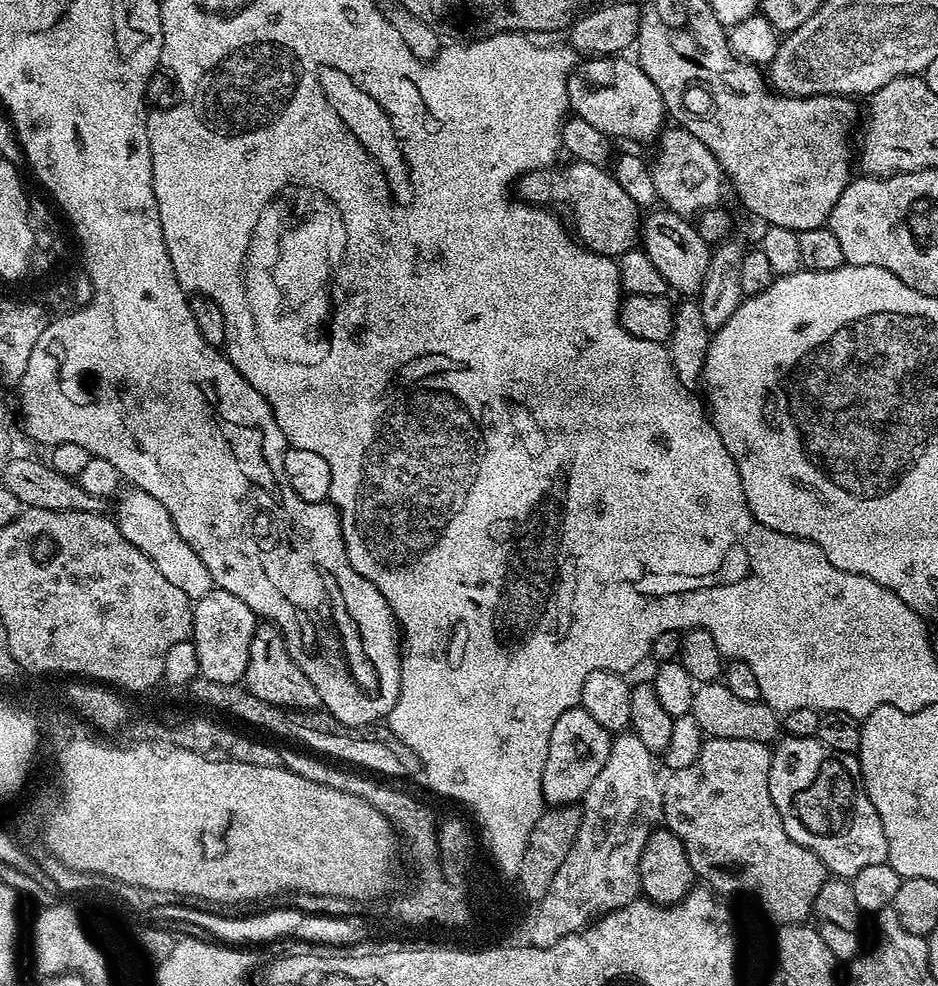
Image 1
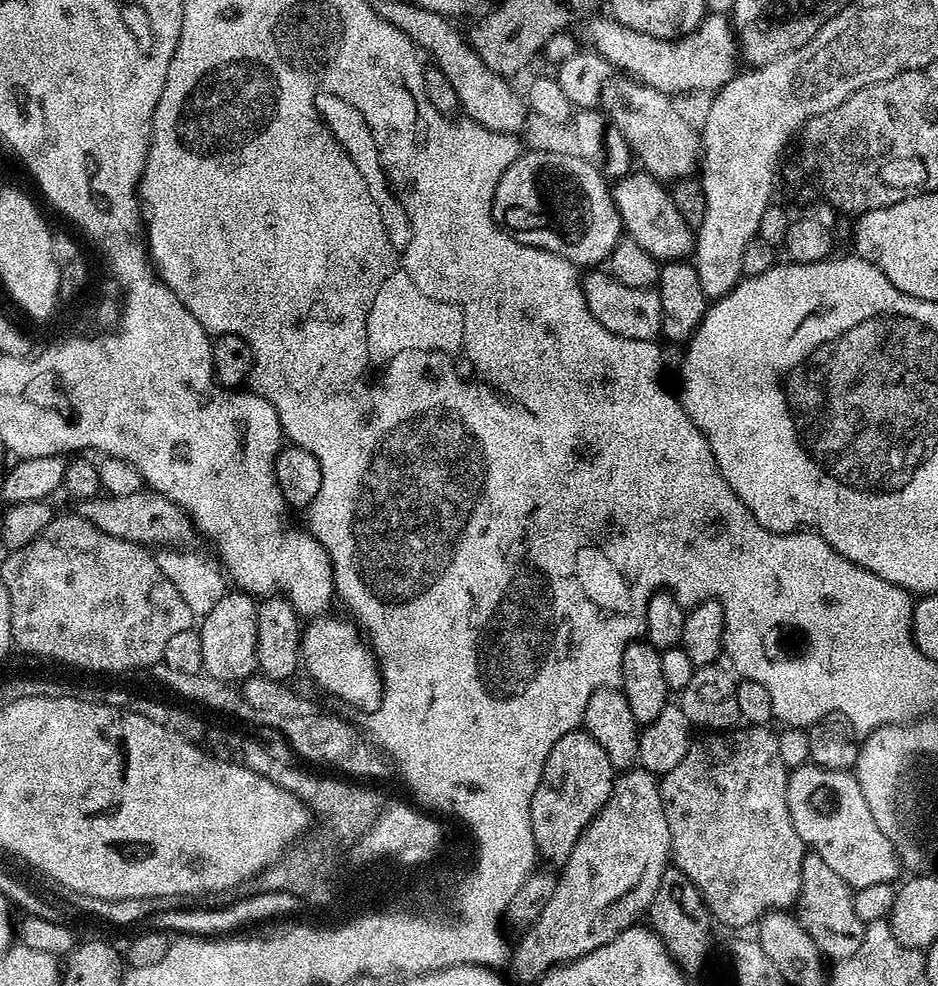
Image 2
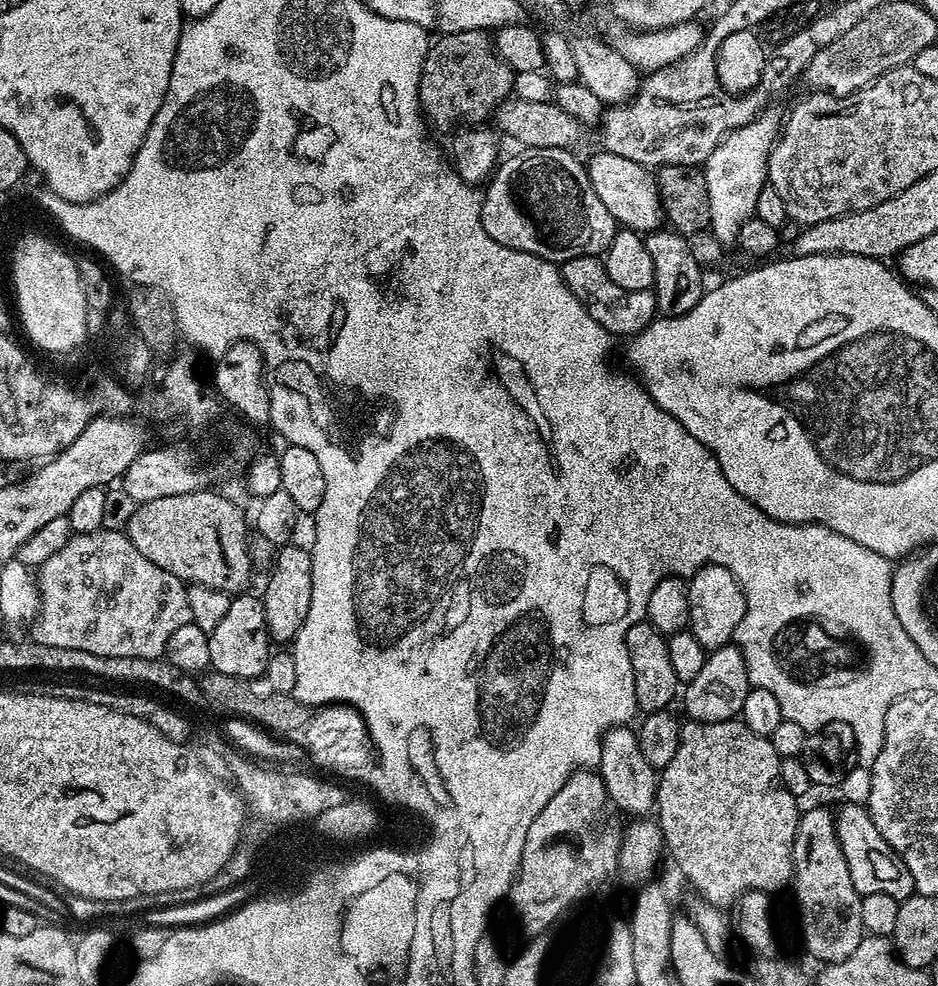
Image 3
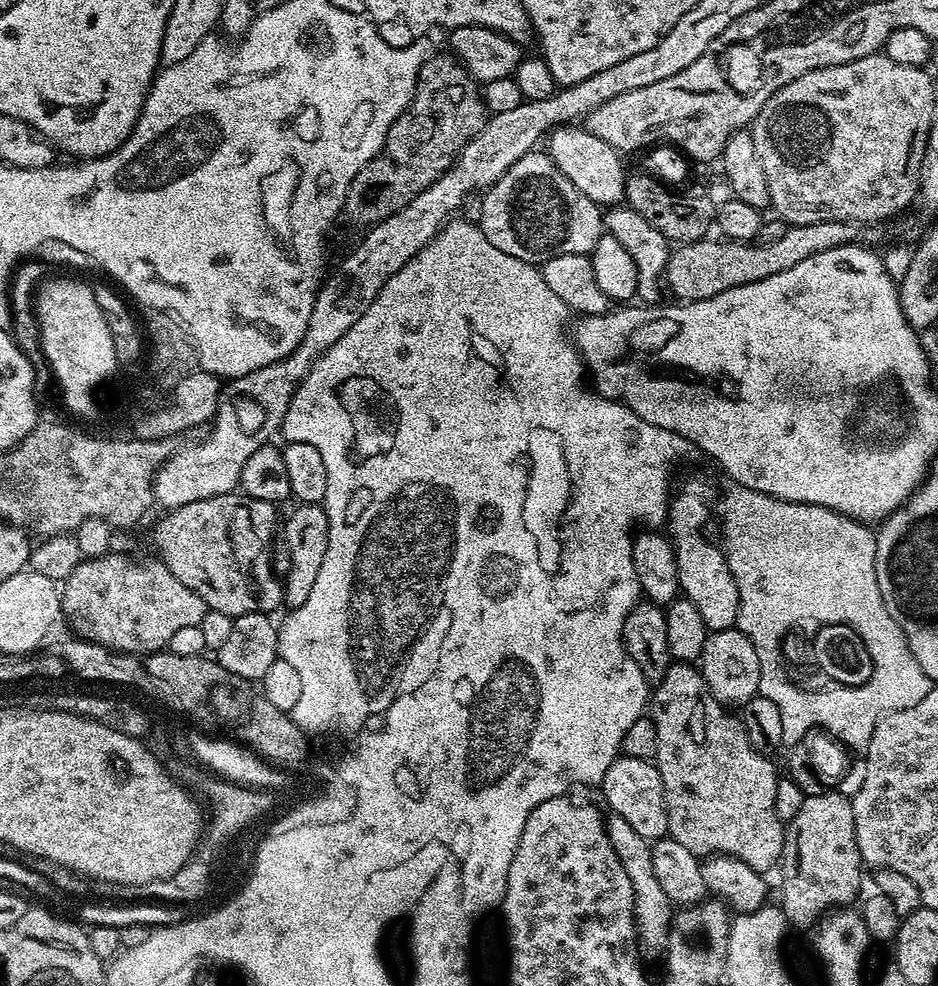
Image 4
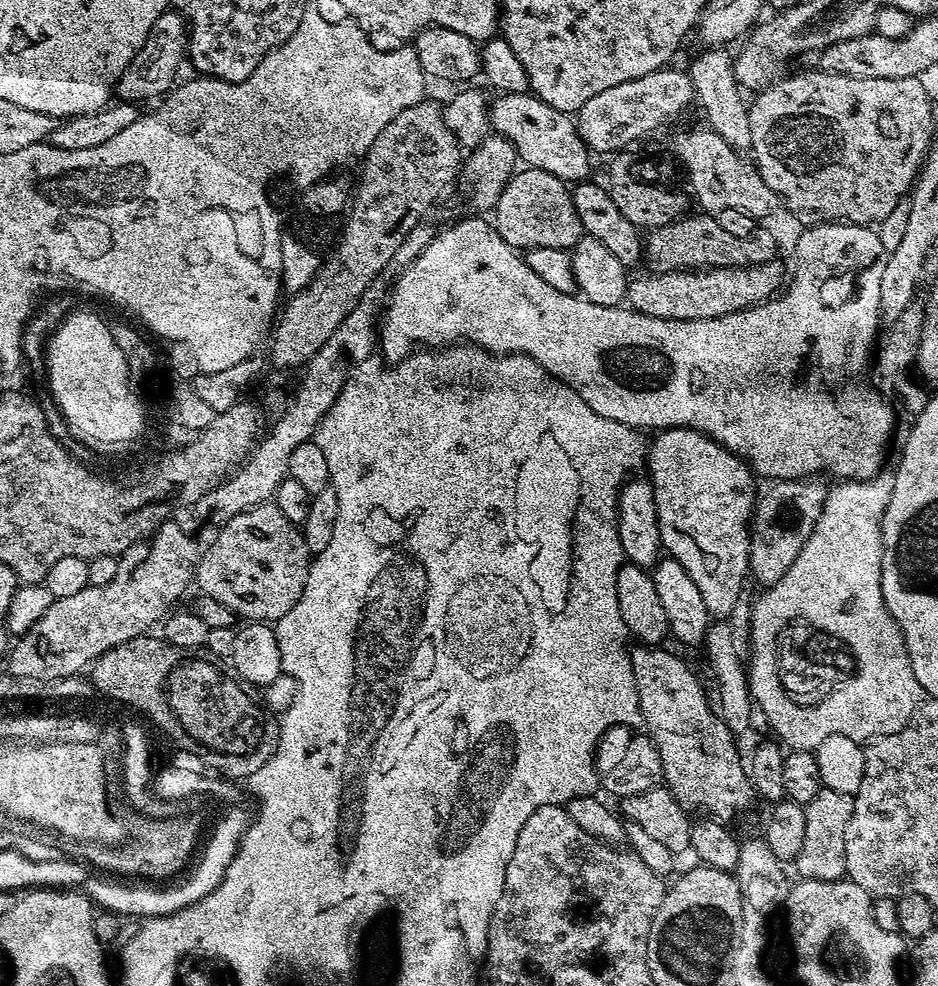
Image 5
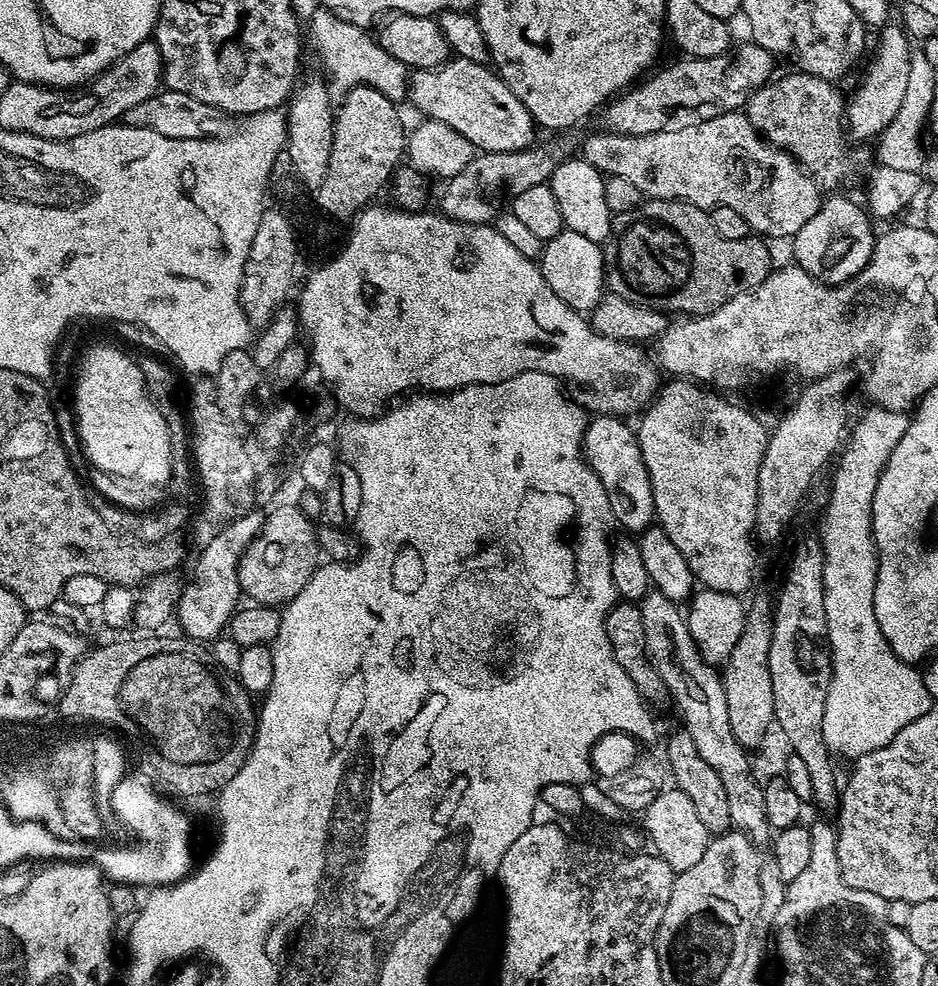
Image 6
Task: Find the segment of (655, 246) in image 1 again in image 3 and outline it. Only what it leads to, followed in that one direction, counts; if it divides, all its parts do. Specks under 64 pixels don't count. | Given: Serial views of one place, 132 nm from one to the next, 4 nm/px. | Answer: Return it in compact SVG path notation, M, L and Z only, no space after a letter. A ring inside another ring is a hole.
M603 150L592 161L587 161L588 177L594 186L594 194L602 198L602 206L610 210L617 225L641 234L657 231L664 220L664 208L660 205L660 191L655 175L644 165L630 162L630 158L618 158Z

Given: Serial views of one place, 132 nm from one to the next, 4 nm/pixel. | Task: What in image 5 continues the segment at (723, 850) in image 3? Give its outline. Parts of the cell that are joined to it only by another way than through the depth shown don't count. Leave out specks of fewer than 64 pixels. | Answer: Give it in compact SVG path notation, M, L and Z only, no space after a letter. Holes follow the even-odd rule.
M637 643L635 647L629 651L628 657L634 670L634 686L638 690L642 724L643 727L648 727L647 735L660 756L659 771L662 773L663 783L673 798L689 813L700 812L696 814L707 814L721 822L731 821L731 816L746 811L752 804L752 798L754 799L749 769L744 760L740 761L740 752L736 749L737 737L726 726L719 711L713 705L712 708L708 705L708 696L704 693L703 686L682 657L667 652L667 647L664 646Z

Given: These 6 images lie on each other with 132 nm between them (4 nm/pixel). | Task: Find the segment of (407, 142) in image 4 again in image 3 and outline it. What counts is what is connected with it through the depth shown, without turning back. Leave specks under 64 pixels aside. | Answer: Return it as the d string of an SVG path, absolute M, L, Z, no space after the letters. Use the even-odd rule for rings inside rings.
M487 31L446 33L431 41L424 59L420 71L420 110L433 129L480 126L513 95L515 87L516 73L496 55L493 37Z

